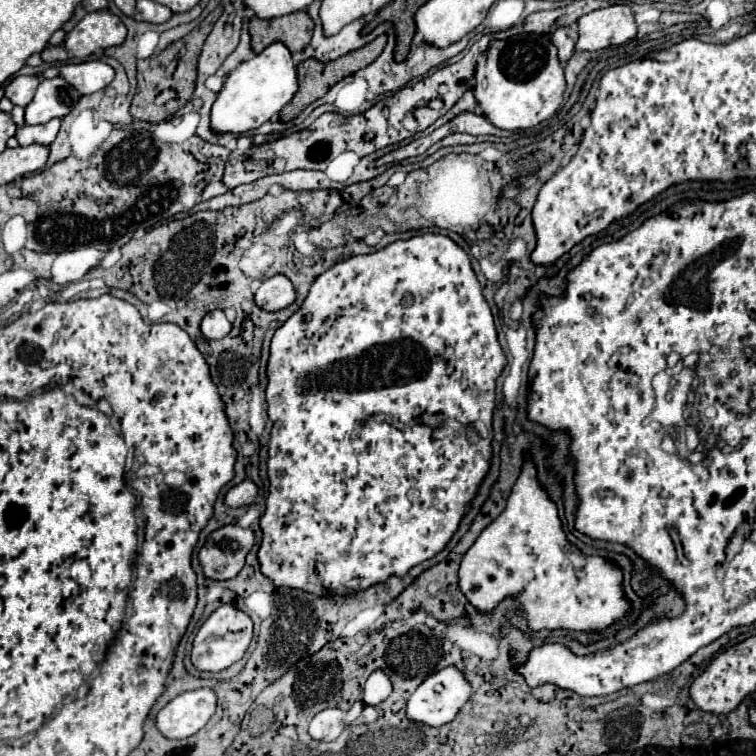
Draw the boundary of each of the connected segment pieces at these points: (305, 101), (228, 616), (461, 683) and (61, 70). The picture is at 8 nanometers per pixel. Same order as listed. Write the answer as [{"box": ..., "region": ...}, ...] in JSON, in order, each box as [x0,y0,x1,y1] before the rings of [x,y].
[{"box":[279,36,387,122],"region":[[[379,36],[379,38],[373,40],[371,44],[359,48],[359,50],[353,50],[353,52],[349,52],[349,54],[345,54],[345,56],[341,56],[341,58],[329,62],[329,64],[323,64],[323,62],[319,62],[319,60],[305,60],[305,62],[301,62],[301,64],[297,66],[297,82],[301,84],[301,88],[297,88],[297,96],[293,96],[293,100],[279,112],[279,120],[281,120],[281,122],[291,122],[293,118],[297,118],[311,102],[315,102],[317,98],[325,96],[325,92],[327,92],[333,84],[337,84],[337,82],[343,80],[345,76],[351,76],[351,74],[355,74],[357,70],[361,70],[361,68],[365,68],[367,64],[371,64],[371,62],[381,54],[381,50],[385,48],[385,44],[387,44],[387,38],[385,38],[385,36]]]},{"box":[191,604,253,672],"region":[[[223,604],[199,628],[199,632],[197,632],[195,640],[193,640],[191,662],[199,670],[221,672],[221,670],[229,668],[231,664],[235,664],[237,660],[243,658],[243,654],[247,652],[251,640],[253,640],[253,620],[243,610],[239,610],[239,608],[231,606],[231,604]]]},{"box":[407,666,471,726],"region":[[[447,666],[431,676],[427,676],[419,688],[411,694],[409,702],[407,702],[407,718],[415,720],[415,722],[423,722],[427,726],[443,726],[447,722],[451,722],[459,708],[469,700],[471,696],[471,684],[465,678],[465,674],[455,668],[455,666]]]},{"box":[39,60,115,94],"region":[[[89,60],[89,62],[81,62],[81,64],[61,64],[57,68],[51,66],[51,68],[43,70],[39,76],[43,76],[43,78],[61,76],[69,84],[73,84],[73,88],[77,88],[77,92],[93,94],[97,90],[103,90],[115,78],[115,72],[109,64],[105,64],[101,60]]]}]

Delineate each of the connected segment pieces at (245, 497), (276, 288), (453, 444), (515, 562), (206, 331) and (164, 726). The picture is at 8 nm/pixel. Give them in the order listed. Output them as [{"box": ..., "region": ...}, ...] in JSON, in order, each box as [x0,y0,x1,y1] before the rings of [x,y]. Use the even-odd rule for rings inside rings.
[{"box":[225,480,257,508],"region":[[[243,480],[241,484],[233,486],[227,496],[225,496],[225,504],[231,508],[241,508],[241,506],[249,506],[253,504],[257,498],[257,486],[251,480]]]},{"box":[255,276,297,312],"region":[[[271,276],[263,280],[255,292],[255,302],[267,312],[277,312],[291,306],[297,298],[297,292],[287,276]]]},{"box":[257,234,507,596],"region":[[[421,234],[409,240],[397,240],[377,252],[365,256],[353,256],[345,262],[335,264],[323,272],[311,286],[299,312],[295,312],[273,336],[271,358],[267,364],[267,404],[269,418],[273,420],[269,440],[269,498],[267,510],[261,518],[263,542],[257,552],[261,572],[275,586],[303,588],[317,596],[351,594],[365,590],[389,576],[403,576],[415,564],[433,558],[455,534],[461,518],[467,512],[469,502],[475,498],[481,480],[489,470],[491,440],[493,440],[493,408],[495,408],[495,380],[503,372],[507,360],[497,340],[497,330],[489,304],[481,294],[481,284],[471,268],[469,256],[447,236]],[[423,414],[445,414],[457,418],[461,424],[473,426],[479,436],[477,444],[469,444],[465,434],[445,440],[431,440],[431,428],[419,420]],[[329,560],[333,560],[333,580],[329,580]]]},{"box":[459,460,629,632],"region":[[[529,460],[525,462],[523,472],[507,500],[507,508],[501,512],[497,520],[493,520],[481,532],[475,544],[467,550],[459,570],[459,586],[463,594],[469,598],[469,602],[483,612],[493,610],[507,594],[517,596],[531,630],[543,630],[543,628],[547,630],[567,628],[581,632],[603,630],[611,626],[615,620],[623,618],[629,610],[629,602],[625,600],[625,594],[621,590],[621,570],[615,564],[599,556],[587,558],[577,554],[573,556],[573,560],[567,558],[567,540],[561,522],[557,518],[557,508],[547,498],[547,492],[537,484],[535,466]]]},{"box":[201,310,231,340],"region":[[[213,310],[203,318],[201,332],[203,332],[205,338],[219,340],[219,338],[225,338],[231,332],[231,322],[227,320],[223,310]]]},{"box":[157,688,217,740],"region":[[[211,688],[183,692],[157,714],[157,728],[171,740],[189,738],[209,722],[215,708],[217,696]]]}]

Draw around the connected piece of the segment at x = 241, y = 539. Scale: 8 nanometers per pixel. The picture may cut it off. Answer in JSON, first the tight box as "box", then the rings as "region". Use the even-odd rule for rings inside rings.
{"box":[199,524,255,580],"region":[[[229,524],[215,530],[199,550],[199,562],[205,576],[211,580],[235,578],[243,568],[245,556],[251,550],[253,542],[255,536],[251,528]]]}

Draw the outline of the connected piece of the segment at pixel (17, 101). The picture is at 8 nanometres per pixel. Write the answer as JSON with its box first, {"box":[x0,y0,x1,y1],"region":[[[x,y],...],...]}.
{"box":[5,76,39,106],"region":[[[15,76],[7,88],[5,88],[5,96],[15,104],[15,106],[27,106],[37,90],[39,78],[37,76]]]}

